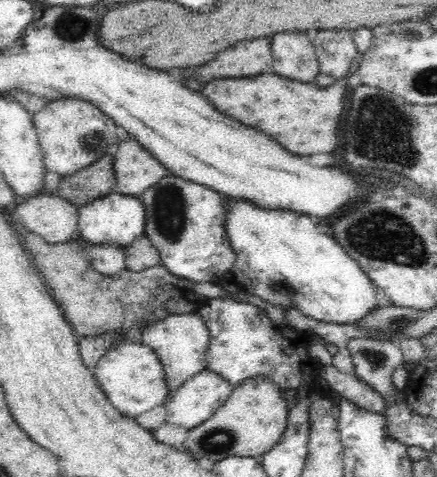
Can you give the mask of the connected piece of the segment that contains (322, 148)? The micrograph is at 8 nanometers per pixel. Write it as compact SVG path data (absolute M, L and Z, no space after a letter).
M354 69L336 80L332 87L318 87L315 83L298 83L271 72L241 78L222 78L207 81L202 95L218 112L244 126L264 131L276 139L286 151L294 155L332 153L338 145L338 123L344 111L346 87L355 83Z

